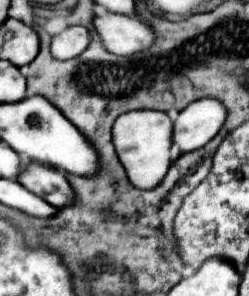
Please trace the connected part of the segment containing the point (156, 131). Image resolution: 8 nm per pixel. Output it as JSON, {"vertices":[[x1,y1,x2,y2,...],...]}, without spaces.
{"vertices":[[154,109,126,111,114,121,112,141,134,187,152,189,158,181,162,181,162,177,170,167,170,149,172,149,172,121,168,113]]}

